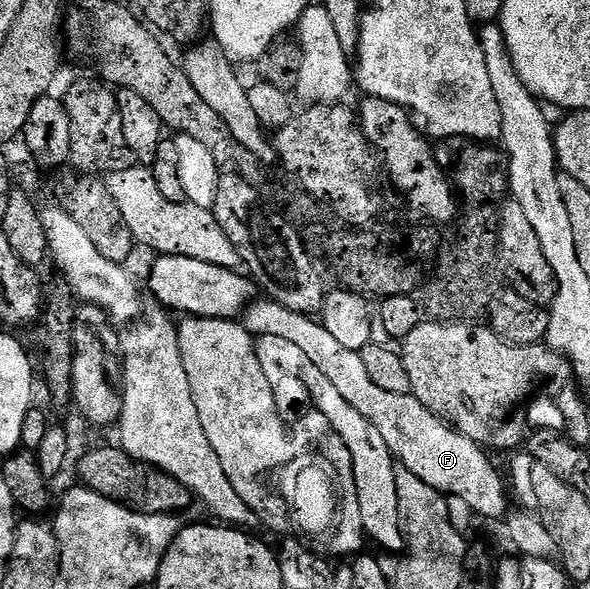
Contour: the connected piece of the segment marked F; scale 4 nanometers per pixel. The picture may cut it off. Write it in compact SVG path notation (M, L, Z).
M259 302L246 308L244 326L251 335L284 337L284 341L300 345L300 349L304 349L304 353L308 353L308 357L312 357L320 369L324 369L326 376L340 389L341 396L383 431L401 466L411 467L414 470L411 472L417 478L447 497L454 496L466 501L475 516L498 519L502 514L507 514L506 483L494 468L493 461L486 456L489 454L482 444L462 435L457 428L430 411L413 393L384 389L375 381L361 354L344 349L344 345L340 345L340 341L336 341L336 337L332 337L332 333L328 333L317 318L288 309L283 303L269 302Z

